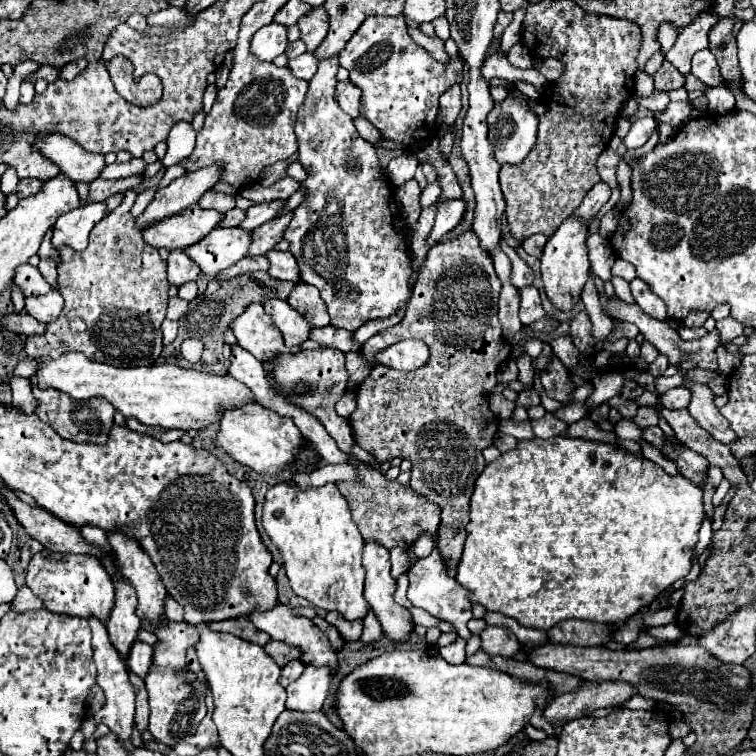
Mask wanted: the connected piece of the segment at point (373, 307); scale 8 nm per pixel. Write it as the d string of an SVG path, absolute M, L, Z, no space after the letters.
M327 58L327 60L321 60L319 62L319 70L315 72L315 76L309 80L309 90L307 90L307 96L305 96L305 102L301 104L299 108L299 114L297 114L297 122L295 122L295 136L297 136L297 144L299 144L299 150L297 150L297 160L299 164L305 168L307 172L307 178L299 182L301 188L305 188L305 200L293 210L293 218L287 226L287 230L283 232L283 238L289 242L289 252L295 256L299 268L301 268L301 280L307 282L307 284L313 284L315 288L319 288L319 292L323 294L323 300L329 308L329 314L331 314L331 324L337 326L337 328L343 328L343 330L351 330L355 332L359 326L363 326L365 322L369 320L375 320L375 318L385 318L385 316L391 316L397 312L399 304L403 300L409 298L409 274L411 274L411 258L407 258L407 236L409 236L409 226L405 222L405 228L403 228L403 222L397 214L393 214L393 208L391 206L397 206L395 204L395 196L393 196L393 186L385 174L385 170L379 166L379 158L377 158L377 152L375 152L375 146L367 140L363 140L359 136L359 132L355 130L353 126L353 118L347 116L339 104L335 102L335 86L337 86L337 80L335 80L335 74L339 70L339 62L337 58Z

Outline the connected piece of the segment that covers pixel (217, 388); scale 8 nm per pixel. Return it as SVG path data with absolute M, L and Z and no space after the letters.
M63 354L57 360L45 360L35 374L39 386L51 386L67 392L75 400L89 400L95 396L107 398L123 416L133 416L147 426L181 428L197 432L213 422L219 422L229 408L241 408L255 402L253 392L233 376L217 376L193 368L179 368L177 364L153 364L139 368L115 368L89 360L83 354Z

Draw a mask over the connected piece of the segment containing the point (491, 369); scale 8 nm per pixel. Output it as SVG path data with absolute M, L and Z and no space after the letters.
M467 230L447 242L437 242L429 250L427 262L417 276L405 318L397 326L391 326L369 338L361 348L361 354L369 360L373 360L375 354L385 350L387 346L407 338L423 340L431 350L427 366L413 372L399 372L387 366L375 366L357 390L357 410L349 418L349 424L355 444L375 454L378 465L390 462L397 456L413 462L411 486L427 500L441 506L437 550L447 562L447 568L459 564L465 544L465 526L469 522L469 500L473 494L473 482L485 468L481 452L493 444L499 428L499 420L489 410L489 394L497 386L495 374L499 372L501 364L511 358L511 344L505 342L501 322L497 318L499 294L501 280L493 270L491 256L479 246L475 232Z

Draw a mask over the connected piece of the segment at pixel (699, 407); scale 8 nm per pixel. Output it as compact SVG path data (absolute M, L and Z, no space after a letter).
M685 380L683 382L685 388L691 390L691 402L687 406L689 414L699 422L701 428L705 428L715 440L719 440L721 444L731 444L737 442L735 432L729 428L729 422L719 414L717 406L713 404L713 392L709 386L693 382L693 380Z

